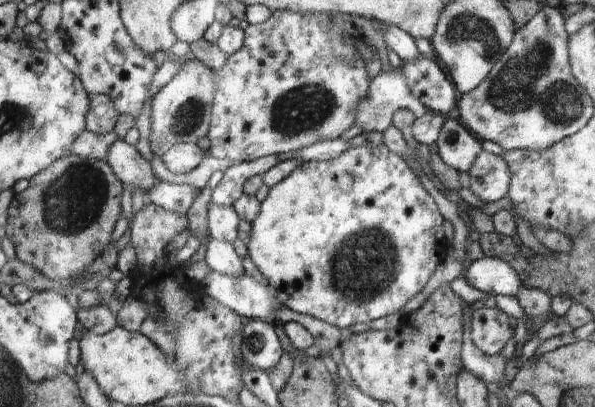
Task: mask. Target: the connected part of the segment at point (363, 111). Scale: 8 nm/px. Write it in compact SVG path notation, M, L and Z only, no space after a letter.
M399 68L394 72L380 72L372 84L368 86L368 93L360 100L353 126L359 126L362 132L382 132L391 126L394 112L399 109L411 111L415 118L423 116L428 108L421 104L417 97L409 90L405 77Z

